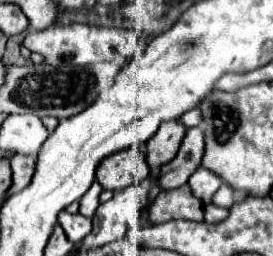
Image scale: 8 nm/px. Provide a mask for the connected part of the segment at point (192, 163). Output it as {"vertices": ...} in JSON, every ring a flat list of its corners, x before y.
{"vertices":[[191,127,181,143,179,153,169,163,161,165,159,183,161,189,171,189,187,183,187,179,201,165,201,157,205,153,205,135,201,127]]}

